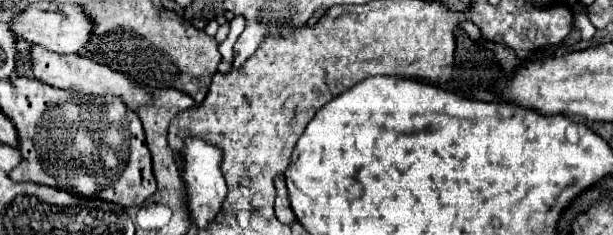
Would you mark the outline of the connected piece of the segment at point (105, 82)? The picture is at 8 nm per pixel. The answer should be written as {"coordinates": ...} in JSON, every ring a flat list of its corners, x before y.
{"coordinates":[[30,44,30,62,32,62,32,76,38,78,44,84,50,84,54,88,62,88,62,90,74,90,74,92,82,92,82,94,112,94,124,100,124,104,130,110,138,110,138,106,144,106,144,102,148,102,152,96,146,88,136,86,130,78,126,78,124,74,112,72,108,66,94,62,92,58,84,58,78,54,56,54,50,52,42,46,34,46]]}

